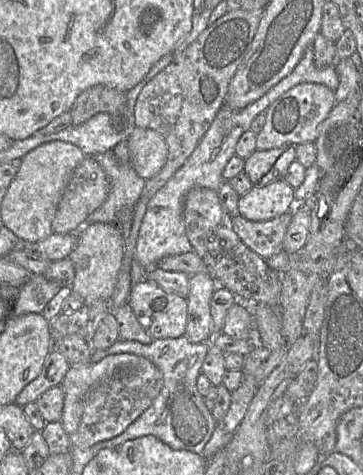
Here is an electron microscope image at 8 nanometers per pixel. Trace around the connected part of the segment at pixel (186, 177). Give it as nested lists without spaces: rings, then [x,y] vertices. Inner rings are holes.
[[[312,45],[306,48],[293,71],[255,102],[242,109],[231,109],[223,104],[185,164],[148,202],[136,242],[136,258],[146,270],[157,267],[158,262],[165,257],[193,252],[183,219],[185,196],[197,187],[219,191],[225,182],[222,172],[228,161],[236,154],[236,145],[242,134],[250,130],[254,118],[260,113],[265,113],[268,107],[289,89],[305,82],[323,84],[333,92],[339,85],[335,64],[323,69],[317,68]]]

